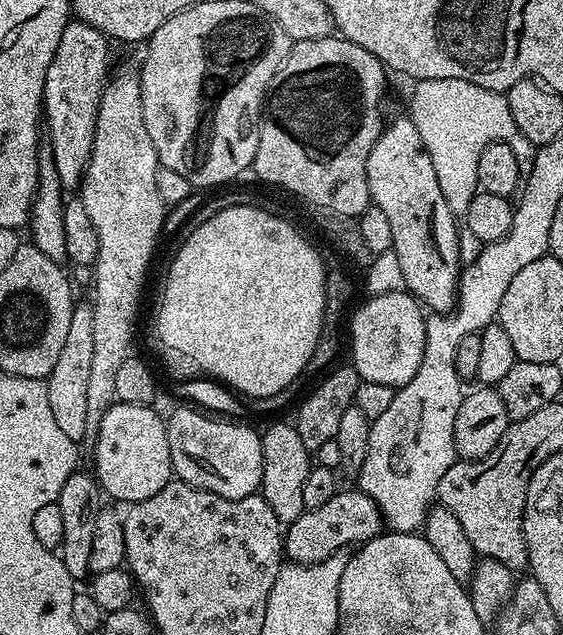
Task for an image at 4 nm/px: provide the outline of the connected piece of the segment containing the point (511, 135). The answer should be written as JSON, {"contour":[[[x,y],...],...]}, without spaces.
{"contour":[[[429,78],[428,80],[418,81],[414,87],[415,89],[411,92],[411,112],[409,111],[409,119],[413,122],[413,126],[417,126],[417,134],[421,134],[421,142],[433,162],[433,170],[437,174],[437,182],[441,182],[441,194],[445,194],[445,202],[449,202],[449,210],[453,210],[456,218],[466,217],[469,210],[469,202],[473,202],[473,198],[479,188],[477,162],[481,162],[481,150],[485,150],[485,146],[489,146],[493,142],[505,142],[511,147],[513,154],[517,154],[520,173],[526,174],[529,170],[533,170],[533,162],[535,161],[537,151],[536,145],[531,144],[529,138],[525,138],[525,134],[521,134],[521,130],[517,130],[517,122],[513,122],[513,114],[509,114],[509,102],[504,93],[485,90],[485,86],[477,86],[473,82],[465,82],[461,78]]]}

